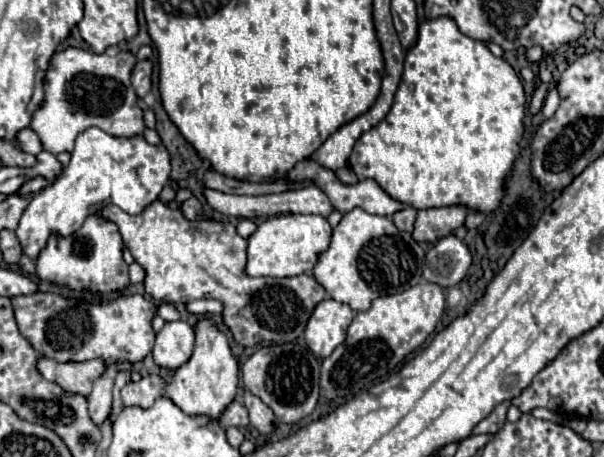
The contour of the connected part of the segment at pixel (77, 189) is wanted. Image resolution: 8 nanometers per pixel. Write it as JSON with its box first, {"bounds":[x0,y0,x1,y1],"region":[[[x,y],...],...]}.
{"bounds":[17,128,171,260],"region":[[[89,128],[77,136],[71,162],[63,174],[45,190],[35,194],[17,228],[17,238],[23,252],[35,260],[51,232],[69,236],[85,222],[87,216],[103,210],[107,204],[115,204],[127,214],[141,214],[151,202],[155,202],[169,182],[171,164],[163,144],[153,146],[143,136],[117,138],[99,128]]]}

